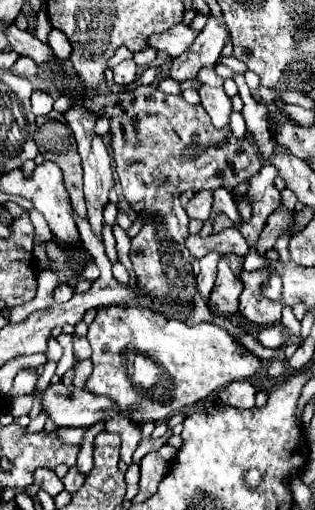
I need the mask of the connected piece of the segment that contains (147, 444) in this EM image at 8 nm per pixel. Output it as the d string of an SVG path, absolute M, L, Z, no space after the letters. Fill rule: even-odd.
M164 435L164 437L160 437L160 439L142 439L140 441L140 445L138 445L138 449L134 451L134 461L136 463L140 463L140 459L144 457L144 455L148 455L150 451L158 451L162 445L164 445L164 441L168 439L168 435Z

